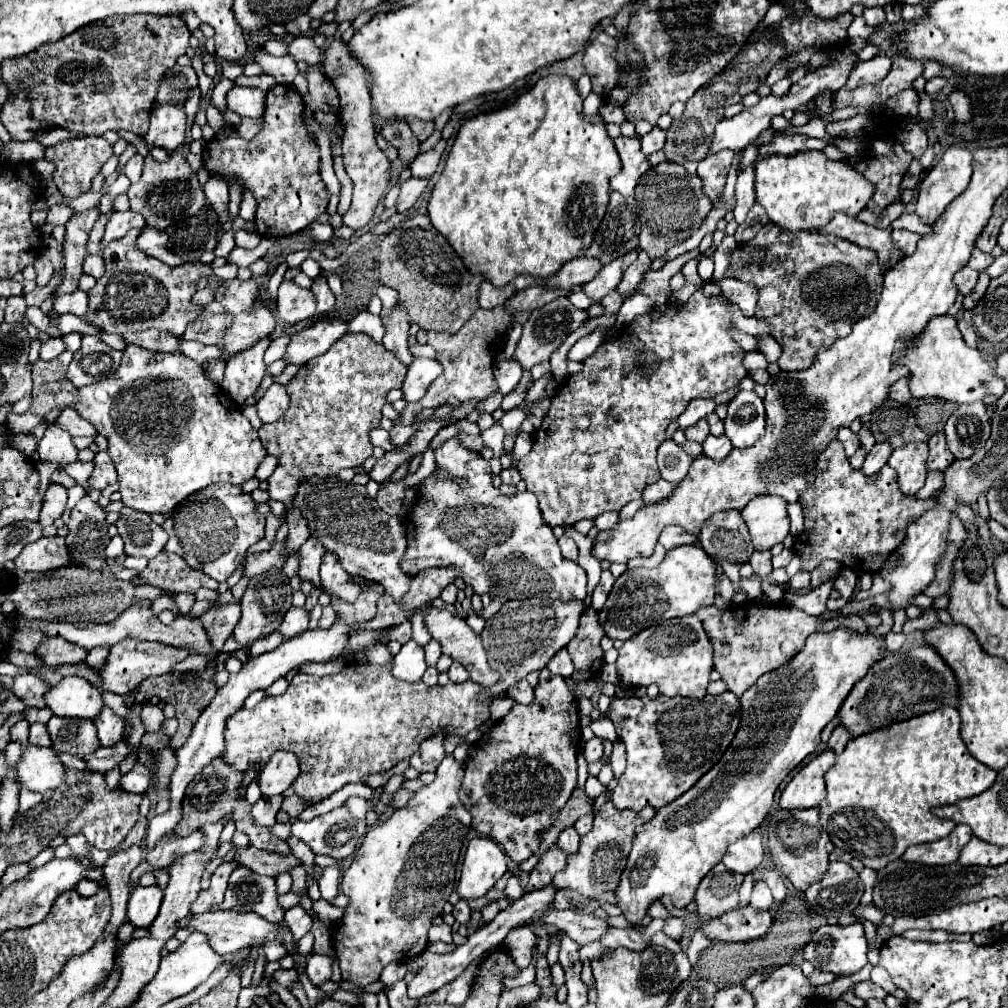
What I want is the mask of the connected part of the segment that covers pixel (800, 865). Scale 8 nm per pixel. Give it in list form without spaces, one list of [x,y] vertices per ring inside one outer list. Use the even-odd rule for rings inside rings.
[[[775,808],[767,820],[767,848],[775,868],[779,868],[799,892],[805,892],[811,884],[825,876],[829,868],[829,854],[833,852],[833,842],[819,824],[817,808]]]

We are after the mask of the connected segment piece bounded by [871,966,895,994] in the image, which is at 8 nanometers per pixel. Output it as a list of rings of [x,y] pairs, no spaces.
[[[873,966],[873,970],[871,970],[871,980],[873,980],[875,984],[879,984],[887,994],[891,994],[891,992],[895,990],[895,984],[893,984],[891,978],[887,976],[887,970],[883,970],[881,966]]]

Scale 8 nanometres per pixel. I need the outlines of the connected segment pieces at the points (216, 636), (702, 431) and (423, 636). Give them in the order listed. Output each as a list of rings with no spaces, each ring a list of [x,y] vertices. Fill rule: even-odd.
[[[239,602],[219,606],[219,610],[209,610],[201,616],[203,628],[207,630],[207,636],[213,648],[223,648],[223,642],[233,634],[233,628],[237,626],[239,616],[241,616]]]
[[[703,418],[703,420],[699,420],[697,424],[693,424],[693,426],[689,426],[687,430],[685,430],[685,434],[687,434],[687,438],[689,440],[695,440],[695,442],[703,442],[707,436],[709,436],[709,424],[707,424],[707,420]]]
[[[423,612],[417,614],[417,616],[413,616],[411,624],[413,624],[413,640],[419,646],[425,646],[431,640],[431,636],[427,636],[427,630],[425,630],[425,624],[423,624]]]

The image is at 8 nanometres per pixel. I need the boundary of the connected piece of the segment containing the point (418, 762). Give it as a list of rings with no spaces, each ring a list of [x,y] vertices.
[[[445,728],[437,730],[433,736],[429,736],[421,744],[419,752],[411,758],[411,768],[419,770],[419,772],[435,772],[445,756],[443,742],[445,742]]]

